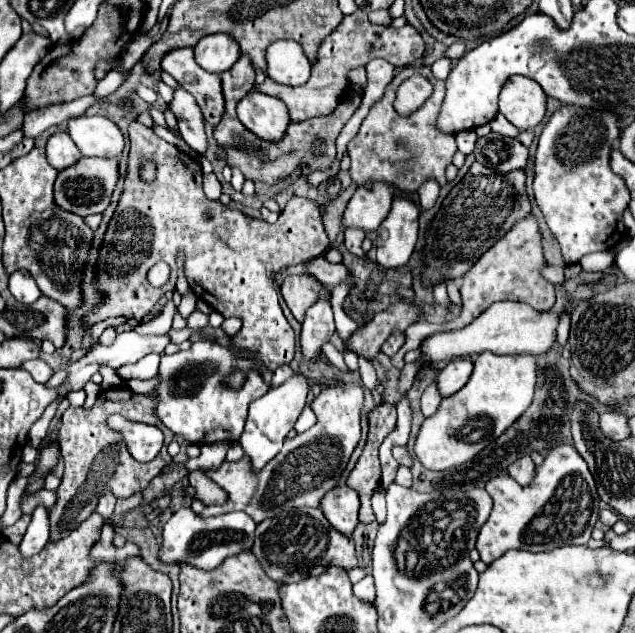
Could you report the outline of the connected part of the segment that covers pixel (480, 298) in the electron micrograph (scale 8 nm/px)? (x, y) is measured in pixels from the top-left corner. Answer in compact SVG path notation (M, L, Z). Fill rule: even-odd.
M534 215L524 217L518 221L494 247L490 247L476 265L464 275L460 295L462 295L462 313L452 323L432 325L432 323L414 323L406 329L406 341L400 347L400 351L392 357L392 363L396 367L404 367L404 355L412 349L420 347L420 341L428 337L428 333L436 333L436 329L456 329L460 325L468 325L468 321L474 321L482 311L486 311L496 301L520 301L528 303L530 307L538 311L548 311L554 305L556 293L554 285L544 279L542 269L546 267L546 257L542 249L542 235L540 227Z

